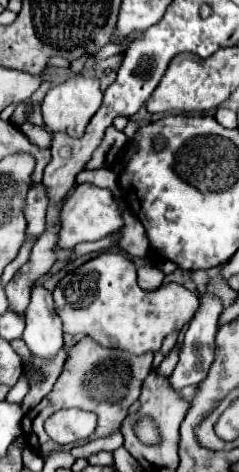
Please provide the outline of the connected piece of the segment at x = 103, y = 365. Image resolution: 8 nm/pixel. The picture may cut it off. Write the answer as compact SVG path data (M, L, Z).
M81 338L71 350L69 350L69 360L65 362L65 370L59 376L59 380L55 382L53 390L33 408L25 414L21 428L23 428L23 436L27 440L27 444L37 450L39 454L49 454L55 450L65 450L65 446L57 446L57 442L53 442L45 430L43 430L43 422L57 410L63 408L81 408L81 410L89 410L95 412L99 416L97 428L91 434L89 440L97 440L97 438L105 438L113 432L119 430L123 418L127 416L127 408L139 398L141 392L141 384L149 374L149 366L153 362L153 354L143 354L143 356L133 356L127 354L123 350L115 350L115 348L101 348L99 344L95 344L91 338Z

